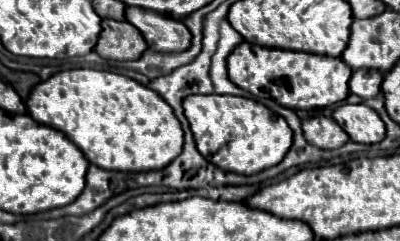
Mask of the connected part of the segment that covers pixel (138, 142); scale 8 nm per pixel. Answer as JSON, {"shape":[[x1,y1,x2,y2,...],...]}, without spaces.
{"shape":[[93,68,63,70,53,74,49,80,39,82,27,98,29,116,45,126,61,130,71,142,79,146,83,156,103,168,117,172,145,172,161,170,183,150,183,130,173,114,173,108,151,88,113,72,101,72]]}

